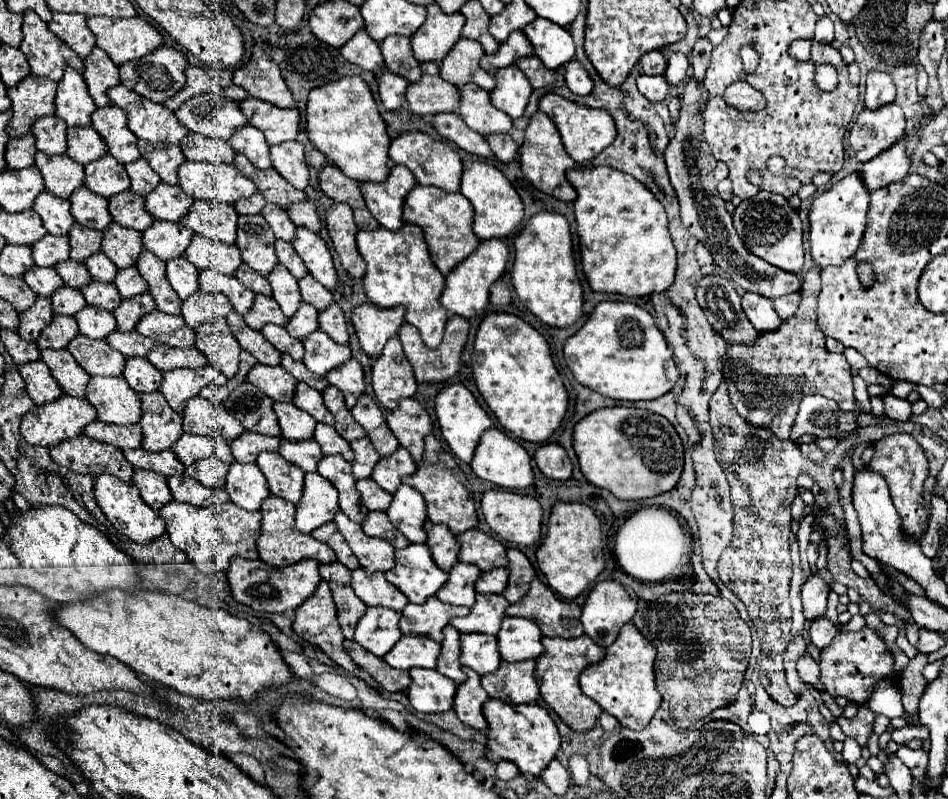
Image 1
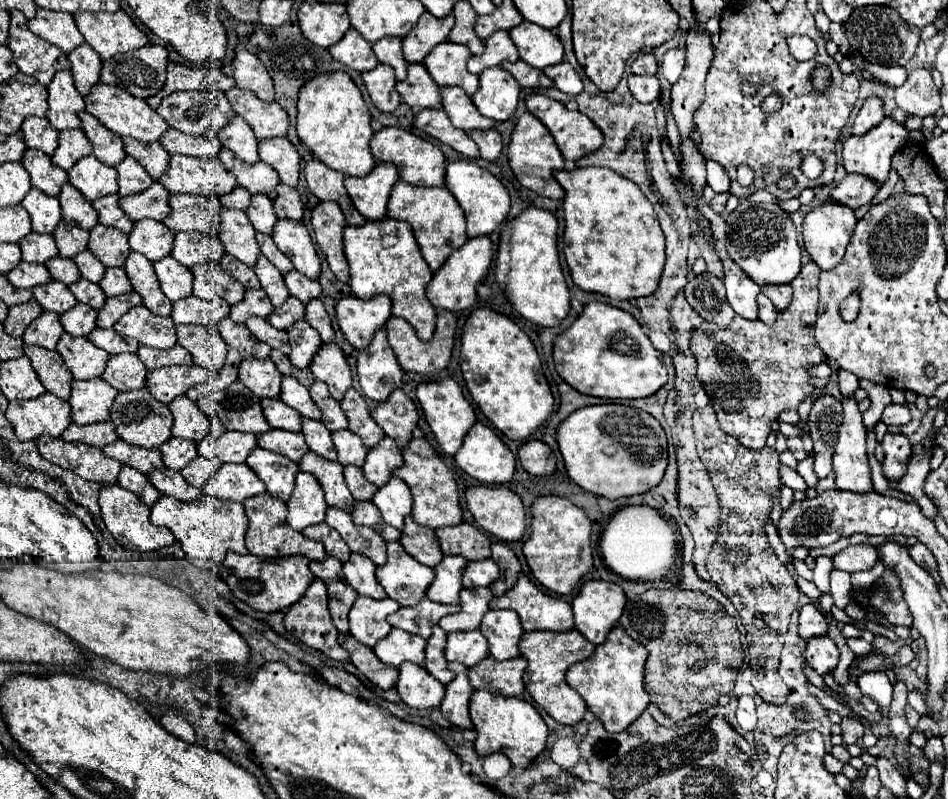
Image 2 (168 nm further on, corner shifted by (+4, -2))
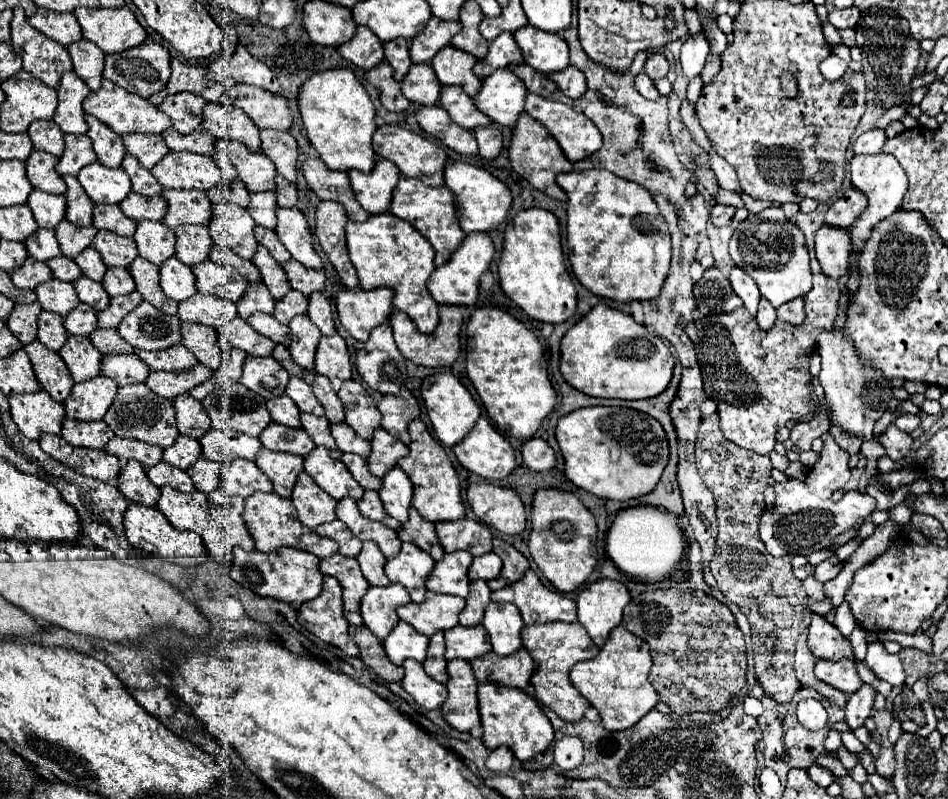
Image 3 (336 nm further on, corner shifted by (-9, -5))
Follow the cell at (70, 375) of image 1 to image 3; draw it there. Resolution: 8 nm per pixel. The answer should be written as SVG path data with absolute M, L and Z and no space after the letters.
M33 341L29 345L25 345L25 351L31 359L35 377L41 385L43 391L47 391L55 401L63 401L67 399L69 391L73 389L73 379L69 375L69 369L65 367L63 359L49 351L41 341Z

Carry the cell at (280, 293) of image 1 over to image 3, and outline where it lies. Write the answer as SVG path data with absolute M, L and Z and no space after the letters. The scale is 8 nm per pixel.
M257 245L257 251L255 251L251 261L257 265L257 269L261 273L261 279L267 285L269 293L273 295L273 299L281 299L287 291L291 291L289 281L285 279L283 267L269 255L269 251L265 247Z

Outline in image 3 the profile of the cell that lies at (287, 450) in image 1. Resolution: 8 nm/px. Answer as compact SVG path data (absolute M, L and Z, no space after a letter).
M269 423L265 431L259 435L259 439L263 447L271 451L287 451L301 457L305 457L315 447L315 443L309 439L309 435L305 435L305 431L285 427L279 423Z

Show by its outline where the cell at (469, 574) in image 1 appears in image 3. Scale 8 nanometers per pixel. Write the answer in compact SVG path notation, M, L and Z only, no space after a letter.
M453 551L445 553L441 561L435 563L433 571L429 573L425 587L433 593L447 593L447 595L469 595L469 577L467 569L473 561L473 555L469 551Z

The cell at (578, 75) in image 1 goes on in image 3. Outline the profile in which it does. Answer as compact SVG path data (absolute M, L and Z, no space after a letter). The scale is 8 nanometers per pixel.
M569 65L563 71L551 73L547 75L567 97L571 99L579 99L581 95L585 95L585 75L581 75L581 71L577 71L577 67Z

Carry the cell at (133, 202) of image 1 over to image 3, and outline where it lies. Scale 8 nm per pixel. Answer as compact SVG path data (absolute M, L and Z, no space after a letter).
M95 205L93 209L93 225L97 229L107 229L123 237L133 237L133 231L137 223L133 219L127 219L119 205Z

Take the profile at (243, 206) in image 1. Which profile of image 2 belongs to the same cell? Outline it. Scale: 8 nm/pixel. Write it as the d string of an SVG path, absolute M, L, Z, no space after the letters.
M238 186L236 192L230 192L228 196L222 196L220 200L222 200L222 206L226 206L226 208L246 210L246 208L250 206L250 198L252 198L252 194L250 194L246 188Z

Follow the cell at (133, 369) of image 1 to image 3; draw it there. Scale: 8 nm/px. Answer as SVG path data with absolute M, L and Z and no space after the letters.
M103 355L101 375L113 379L117 385L143 383L149 377L149 367L135 355Z

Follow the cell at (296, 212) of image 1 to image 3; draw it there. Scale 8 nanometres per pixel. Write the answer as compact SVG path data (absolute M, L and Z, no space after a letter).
M281 175L275 177L275 197L277 197L277 205L279 207L295 207L297 205L297 187L293 183L289 183L287 179L283 179Z

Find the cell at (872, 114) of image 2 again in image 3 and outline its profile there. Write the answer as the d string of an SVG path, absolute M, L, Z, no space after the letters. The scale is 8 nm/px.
M871 129L867 133L863 133L861 137L857 137L857 141L853 143L853 153L855 155L877 155L881 151L881 143L885 143L885 131L883 129Z

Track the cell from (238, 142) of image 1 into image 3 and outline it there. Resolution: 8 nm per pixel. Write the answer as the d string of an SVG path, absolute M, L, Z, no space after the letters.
M221 103L205 105L201 115L201 127L217 139L235 139L247 145L251 151L261 149L257 125L241 109L233 105L227 107Z

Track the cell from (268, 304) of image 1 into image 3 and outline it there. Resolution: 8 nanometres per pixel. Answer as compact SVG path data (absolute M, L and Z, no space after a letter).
M261 281L249 283L245 289L245 295L241 295L241 299L237 301L241 319L247 319L253 311L273 313L273 307L275 307L275 299L269 295L265 283L261 283Z

